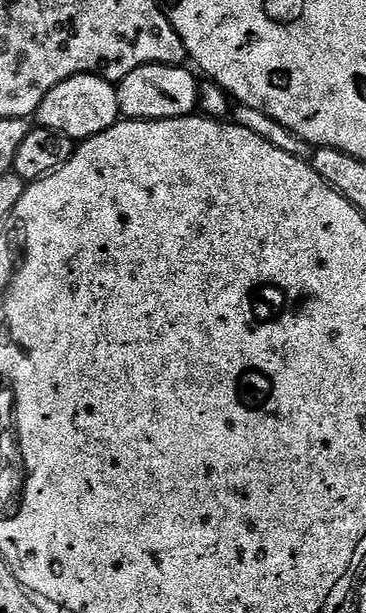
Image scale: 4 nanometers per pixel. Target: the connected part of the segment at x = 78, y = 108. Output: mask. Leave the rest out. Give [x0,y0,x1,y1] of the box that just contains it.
[35,76,122,142]

